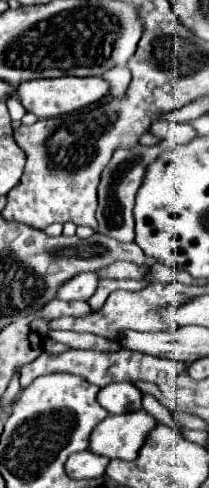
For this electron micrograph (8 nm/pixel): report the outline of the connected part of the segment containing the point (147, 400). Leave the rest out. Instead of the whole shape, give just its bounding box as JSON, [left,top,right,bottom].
[142,394,176,429]

